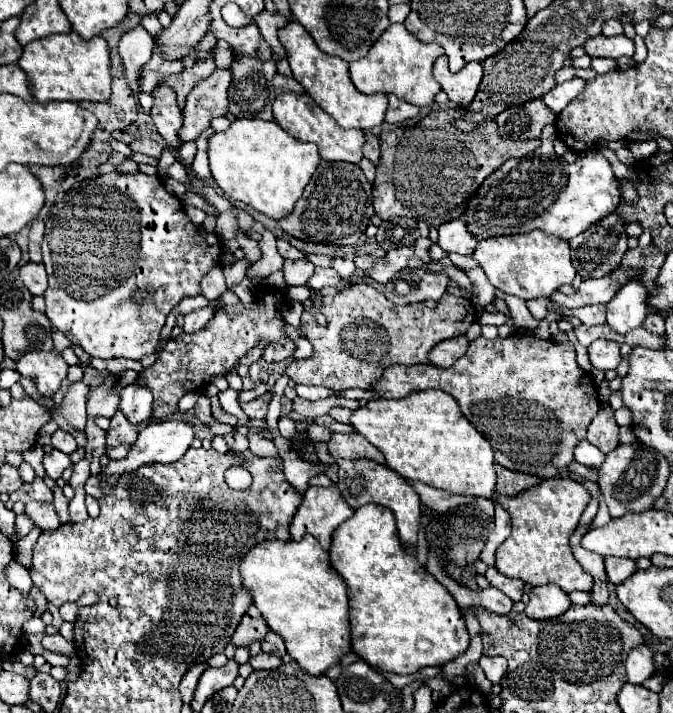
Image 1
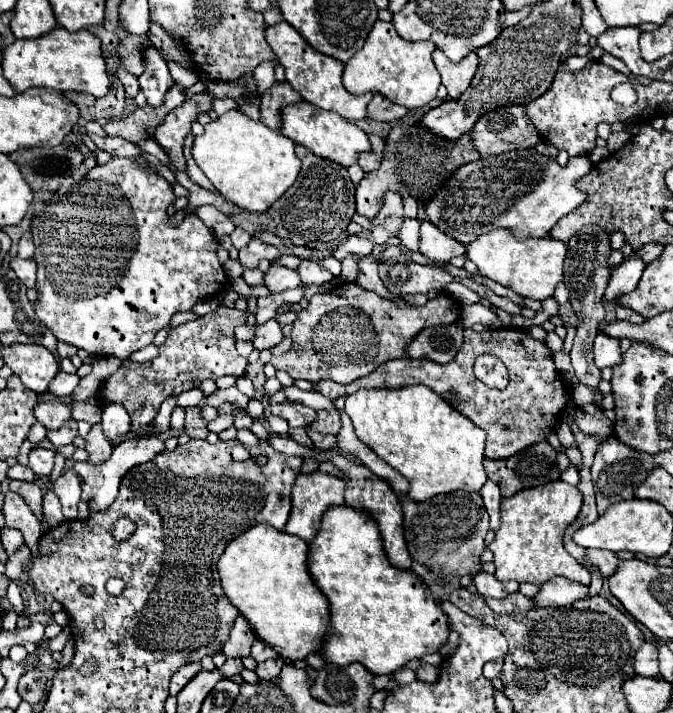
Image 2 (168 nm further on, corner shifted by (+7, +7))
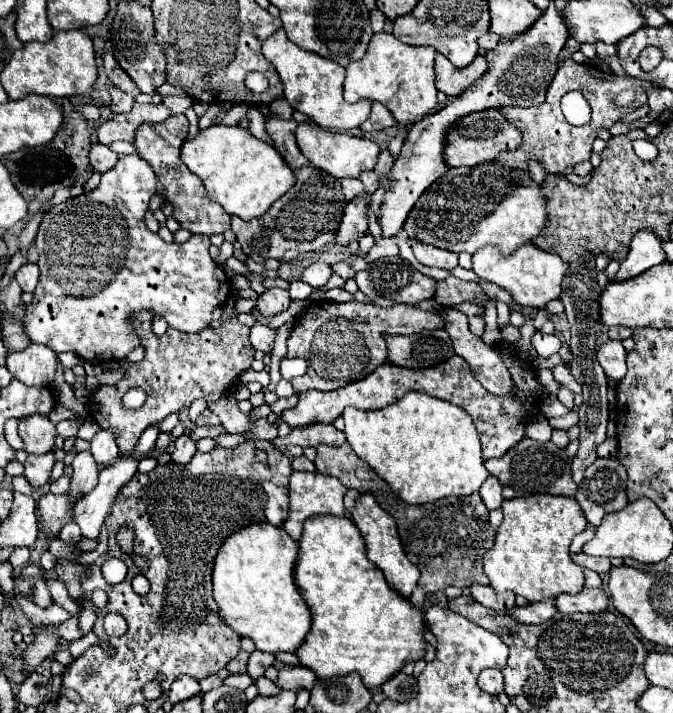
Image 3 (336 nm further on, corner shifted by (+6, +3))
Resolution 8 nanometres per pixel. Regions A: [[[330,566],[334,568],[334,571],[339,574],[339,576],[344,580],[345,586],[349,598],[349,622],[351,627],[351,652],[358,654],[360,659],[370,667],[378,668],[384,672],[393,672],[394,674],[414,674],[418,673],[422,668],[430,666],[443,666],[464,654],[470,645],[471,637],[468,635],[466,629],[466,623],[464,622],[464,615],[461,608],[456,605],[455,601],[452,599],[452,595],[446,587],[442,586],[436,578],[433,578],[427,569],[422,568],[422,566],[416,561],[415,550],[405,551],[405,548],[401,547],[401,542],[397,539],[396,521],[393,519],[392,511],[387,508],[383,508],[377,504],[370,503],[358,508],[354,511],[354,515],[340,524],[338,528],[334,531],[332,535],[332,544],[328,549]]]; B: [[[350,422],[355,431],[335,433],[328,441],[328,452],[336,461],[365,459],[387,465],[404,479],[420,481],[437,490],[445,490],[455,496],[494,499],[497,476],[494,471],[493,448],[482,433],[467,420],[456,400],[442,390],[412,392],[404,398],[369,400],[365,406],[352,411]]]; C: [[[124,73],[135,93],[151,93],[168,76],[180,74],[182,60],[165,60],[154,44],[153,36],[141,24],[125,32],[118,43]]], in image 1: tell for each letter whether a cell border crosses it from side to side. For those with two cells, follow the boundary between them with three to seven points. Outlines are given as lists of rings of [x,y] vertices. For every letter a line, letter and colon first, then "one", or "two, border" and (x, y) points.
A: one
B: two, border (355, 431), (359, 432), (380, 452), (386, 464)
C: two, border (155, 47), (139, 70), (138, 89), (140, 91)

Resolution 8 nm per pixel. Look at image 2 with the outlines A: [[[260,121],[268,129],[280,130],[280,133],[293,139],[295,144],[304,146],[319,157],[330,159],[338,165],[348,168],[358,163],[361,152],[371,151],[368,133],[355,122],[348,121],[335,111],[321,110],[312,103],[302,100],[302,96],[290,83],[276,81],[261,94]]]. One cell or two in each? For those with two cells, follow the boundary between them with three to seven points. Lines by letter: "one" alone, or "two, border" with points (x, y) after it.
A: two, border (301, 100), (296, 103), (286, 104), (279, 111), (280, 129)

